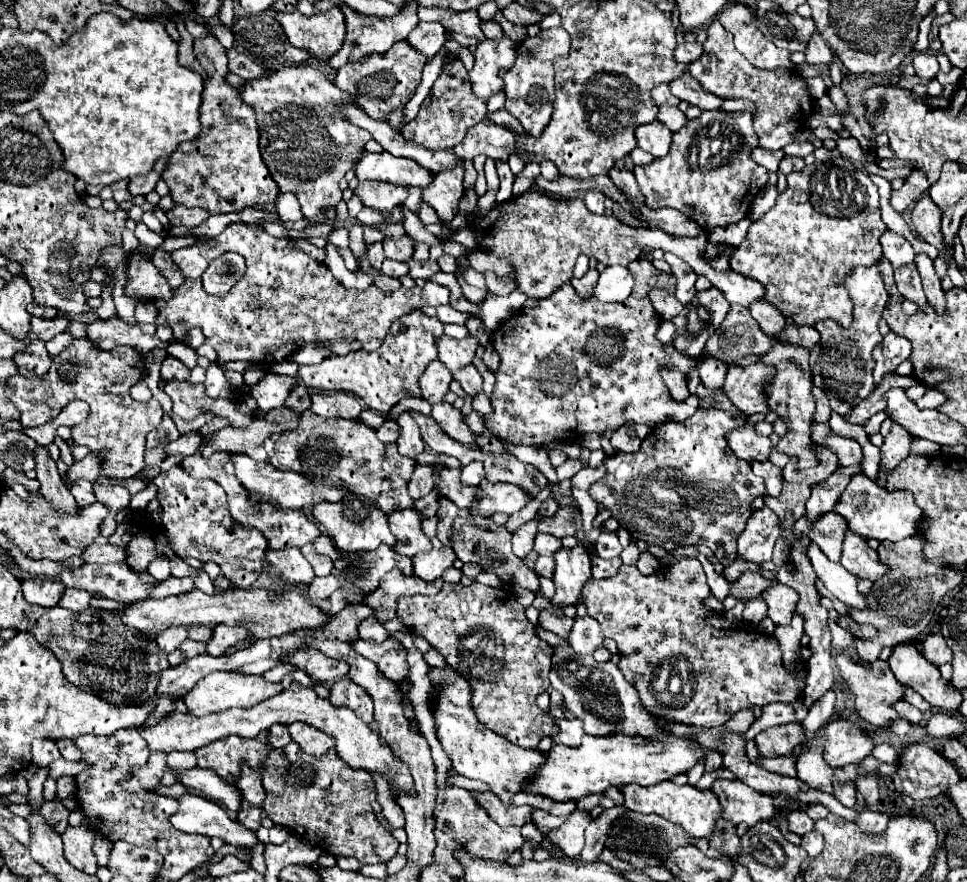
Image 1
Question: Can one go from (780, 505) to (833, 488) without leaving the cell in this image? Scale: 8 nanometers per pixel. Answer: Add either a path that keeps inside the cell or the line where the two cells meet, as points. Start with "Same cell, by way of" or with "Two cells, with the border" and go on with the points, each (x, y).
Two cells, with the border (806, 515), (806, 503), (811, 497), (814, 487), (826, 482), (827, 478), (830, 478), (831, 474), (834, 474), (840, 465)

